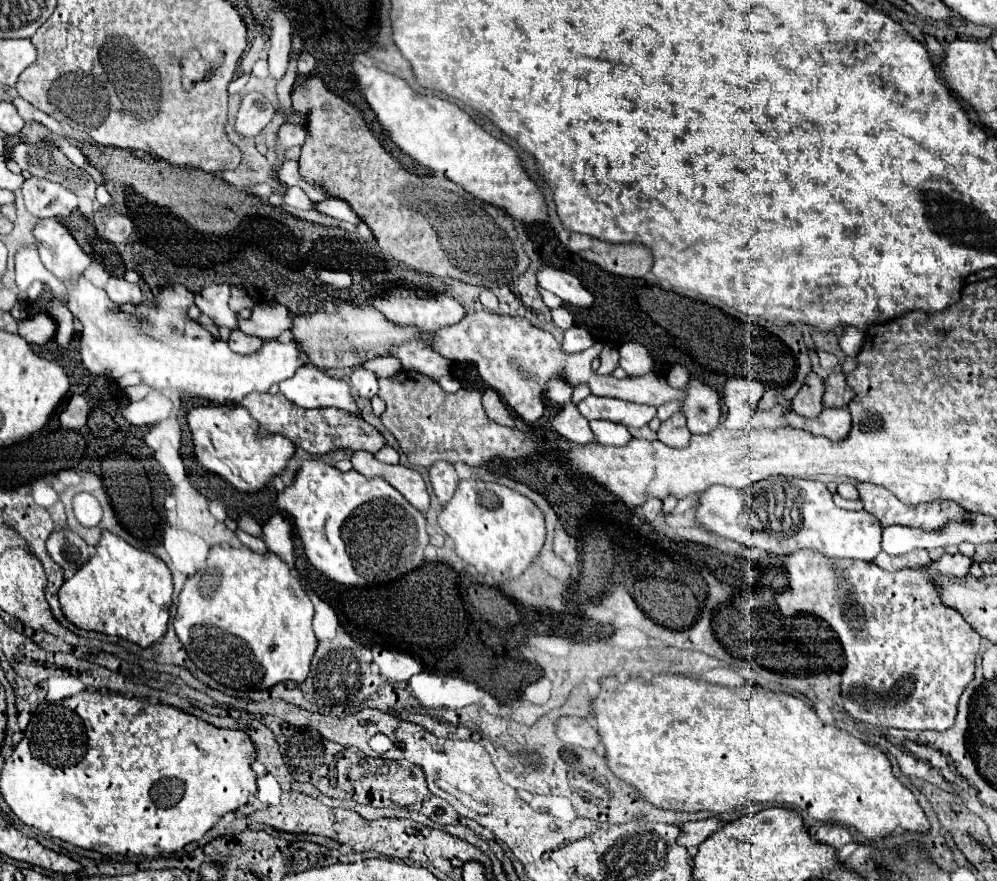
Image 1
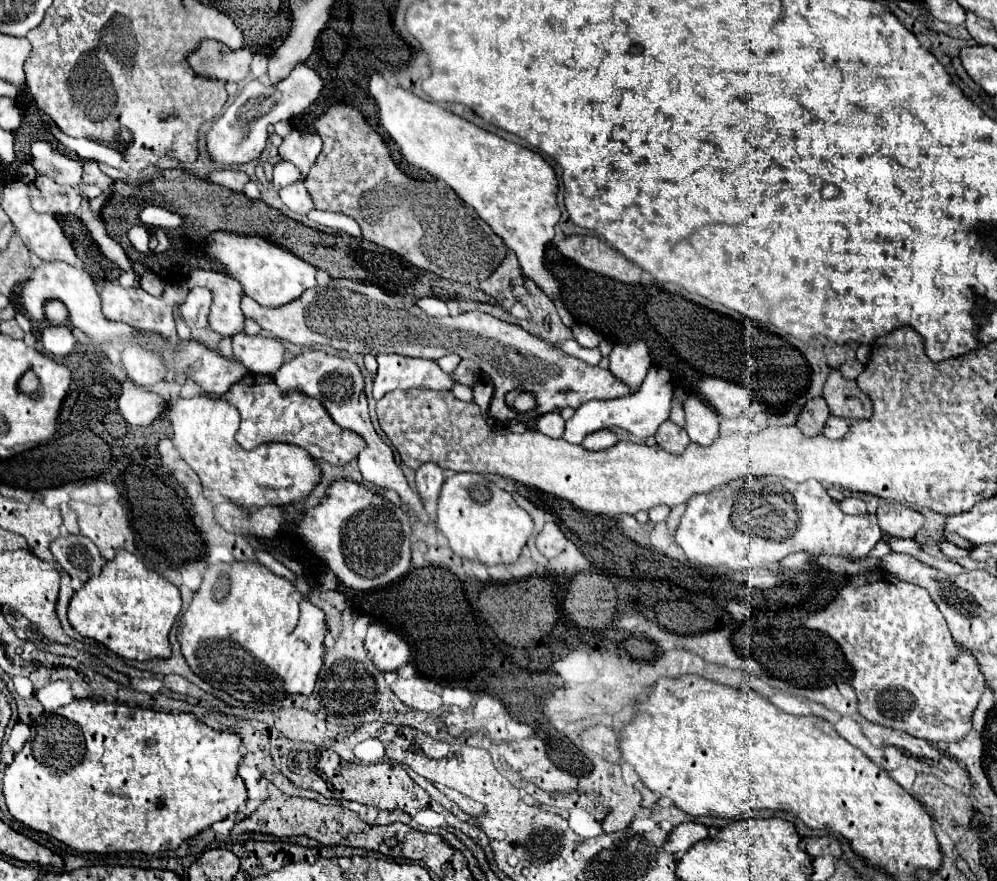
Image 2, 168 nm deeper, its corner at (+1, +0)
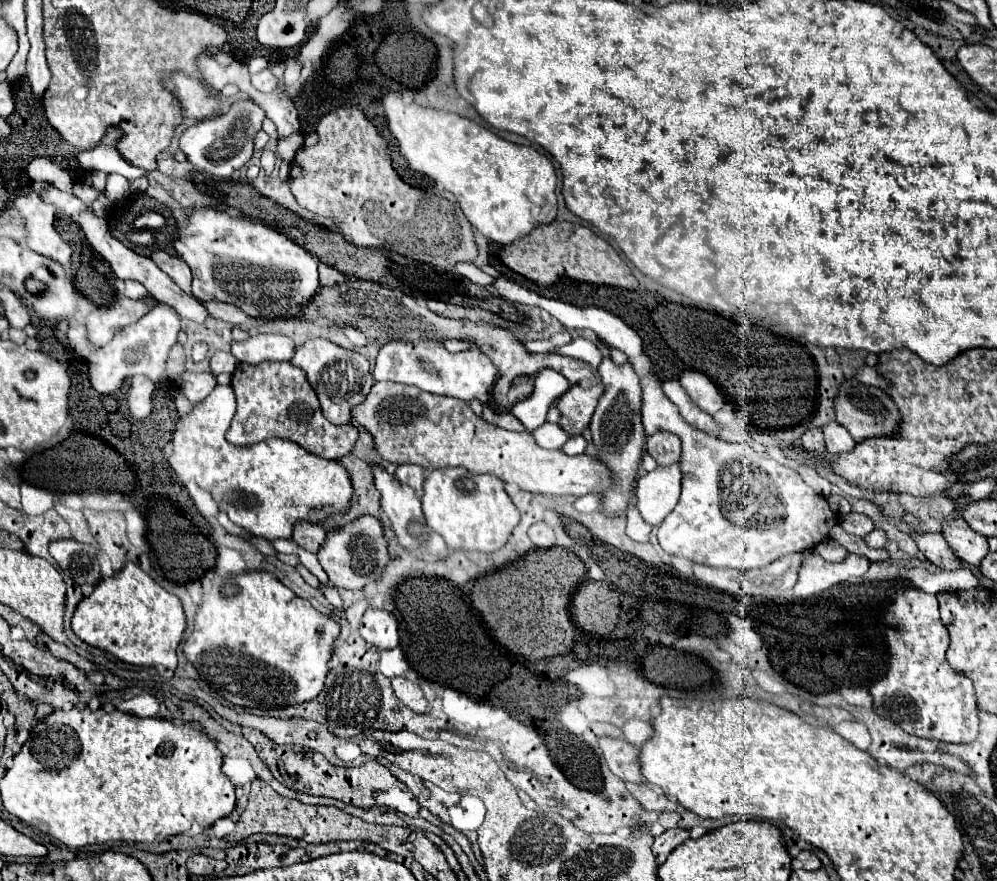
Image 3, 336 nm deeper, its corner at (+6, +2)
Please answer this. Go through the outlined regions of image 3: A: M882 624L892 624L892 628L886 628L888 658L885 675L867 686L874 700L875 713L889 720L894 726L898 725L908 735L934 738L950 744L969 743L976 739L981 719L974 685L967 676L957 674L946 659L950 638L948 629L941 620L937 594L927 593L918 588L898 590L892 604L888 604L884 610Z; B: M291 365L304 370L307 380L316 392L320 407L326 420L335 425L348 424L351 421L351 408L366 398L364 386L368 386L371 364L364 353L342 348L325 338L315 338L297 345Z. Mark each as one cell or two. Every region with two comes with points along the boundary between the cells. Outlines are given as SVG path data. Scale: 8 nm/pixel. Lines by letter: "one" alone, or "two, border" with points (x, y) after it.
A: one
B: one

